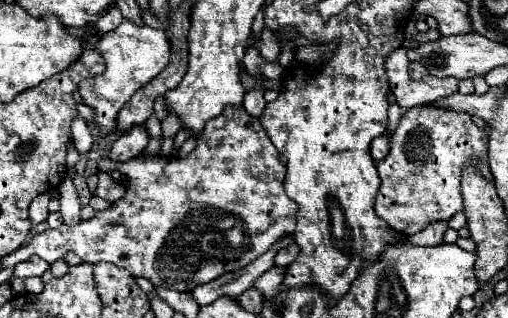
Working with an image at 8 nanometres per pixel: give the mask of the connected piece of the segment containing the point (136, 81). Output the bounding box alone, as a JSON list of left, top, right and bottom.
[79,20,169,134]

